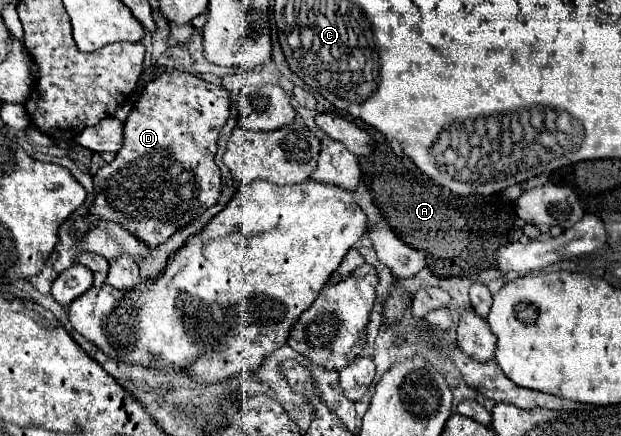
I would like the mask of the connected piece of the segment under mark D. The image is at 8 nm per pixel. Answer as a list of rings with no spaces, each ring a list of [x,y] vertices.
[[[166,70],[163,75],[147,83],[125,121],[121,151],[115,155],[113,163],[101,167],[93,177],[97,195],[89,215],[93,219],[117,221],[149,247],[157,247],[177,229],[185,227],[195,215],[201,215],[207,207],[215,205],[221,191],[221,179],[213,157],[217,153],[219,133],[229,119],[229,97],[231,93],[227,89],[207,83],[189,71]]]

